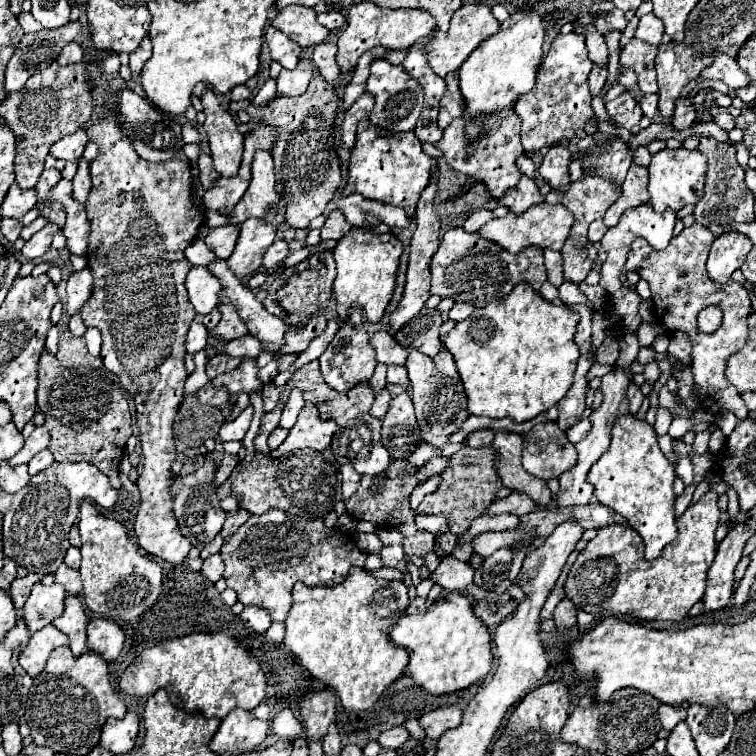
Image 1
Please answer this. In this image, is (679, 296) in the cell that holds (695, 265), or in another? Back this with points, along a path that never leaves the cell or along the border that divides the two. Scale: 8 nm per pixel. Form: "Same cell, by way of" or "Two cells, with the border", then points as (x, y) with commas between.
Same cell, by way of (686, 280)

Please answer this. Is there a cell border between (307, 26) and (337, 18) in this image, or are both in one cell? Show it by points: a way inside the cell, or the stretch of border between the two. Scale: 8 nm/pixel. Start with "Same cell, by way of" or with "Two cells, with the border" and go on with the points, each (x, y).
Two cells, with the border (317, 13), (318, 24), (321, 24), (325, 29), (328, 29), (329, 31)

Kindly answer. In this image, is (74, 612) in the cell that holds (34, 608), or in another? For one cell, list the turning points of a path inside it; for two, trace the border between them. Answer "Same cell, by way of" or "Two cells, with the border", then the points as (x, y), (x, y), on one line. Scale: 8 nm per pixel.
Two cells, with the border (52, 623), (52, 620), (55, 620), (58, 616), (61, 616), (61, 613), (63, 613), (65, 608), (64, 600), (67, 598), (67, 595)

